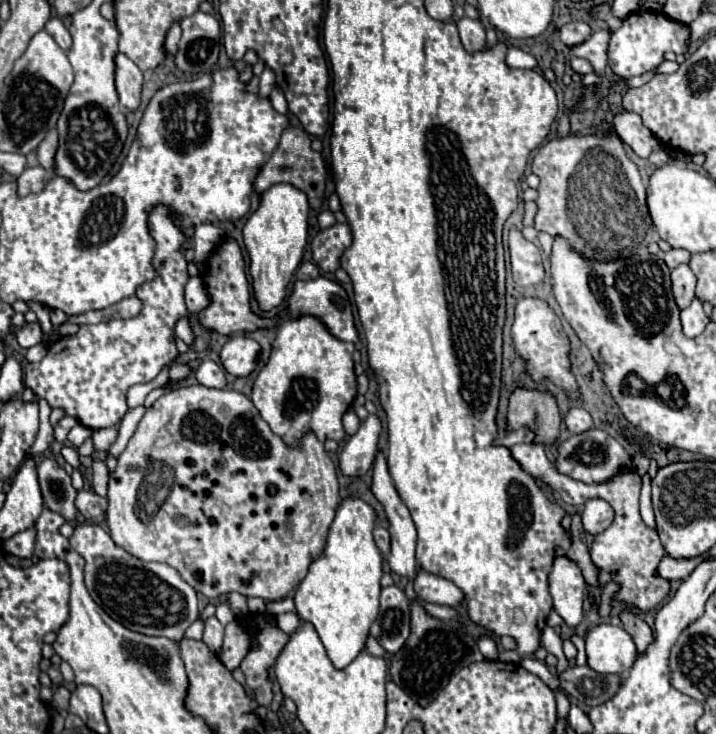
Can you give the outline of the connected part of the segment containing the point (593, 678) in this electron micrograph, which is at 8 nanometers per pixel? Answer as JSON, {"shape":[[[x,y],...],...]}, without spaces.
{"shape":[[[574,666],[566,668],[560,676],[560,690],[582,708],[600,706],[606,700],[610,700],[622,682],[622,676],[618,674],[598,674],[588,666]]]}

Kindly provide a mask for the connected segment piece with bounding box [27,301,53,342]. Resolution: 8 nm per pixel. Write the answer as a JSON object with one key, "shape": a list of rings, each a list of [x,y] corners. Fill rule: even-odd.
{"shape":[[[29,301],[27,302],[30,310],[35,312],[37,315],[38,321],[40,322],[44,338],[43,341],[46,342],[48,334],[52,331],[53,325],[50,320],[50,309],[38,302]]]}

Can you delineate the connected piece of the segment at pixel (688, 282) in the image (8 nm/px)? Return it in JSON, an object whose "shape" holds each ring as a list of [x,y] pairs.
{"shape":[[[682,264],[682,266],[674,268],[670,278],[672,278],[672,294],[674,294],[676,304],[680,308],[686,308],[694,298],[694,286],[696,286],[696,278],[694,278],[690,266]]]}

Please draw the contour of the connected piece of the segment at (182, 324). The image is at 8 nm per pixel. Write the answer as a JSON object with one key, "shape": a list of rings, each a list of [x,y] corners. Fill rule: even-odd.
{"shape":[[[186,316],[186,318],[178,318],[178,322],[176,322],[176,336],[180,336],[186,344],[190,344],[190,342],[194,340],[192,330],[190,330],[190,320],[188,320],[188,316]]]}

